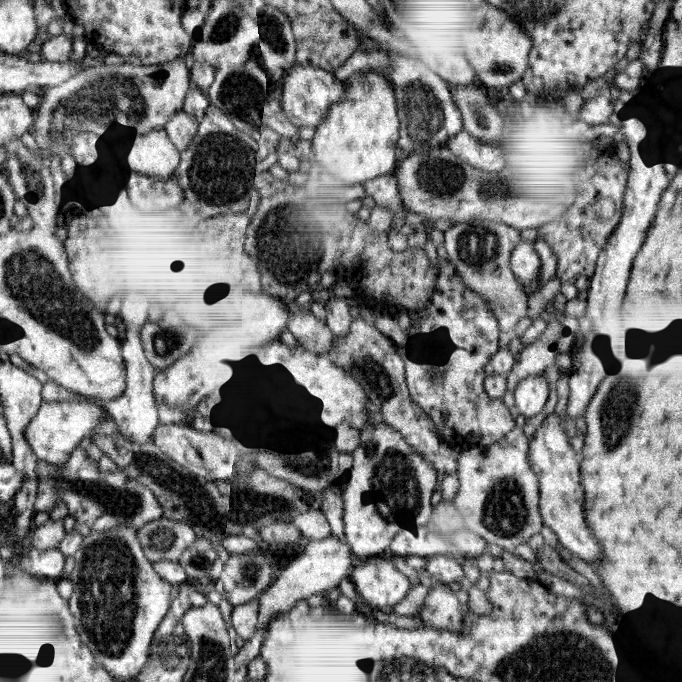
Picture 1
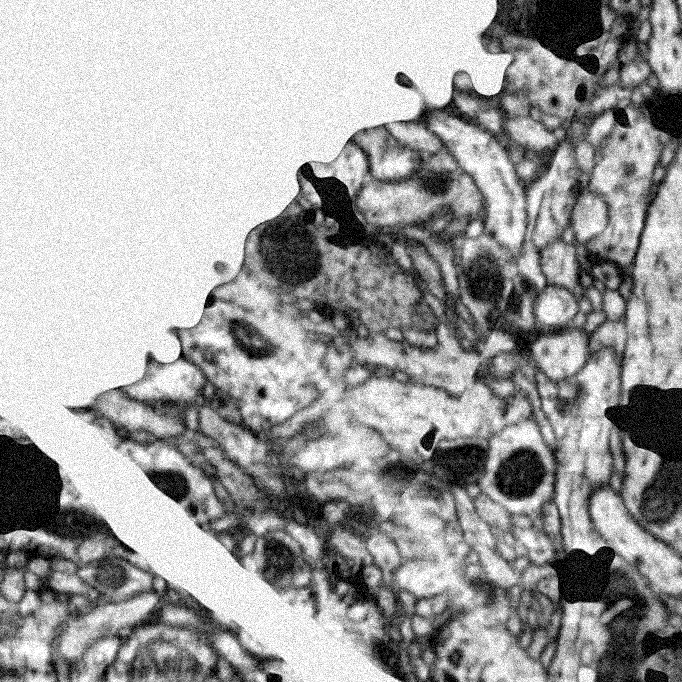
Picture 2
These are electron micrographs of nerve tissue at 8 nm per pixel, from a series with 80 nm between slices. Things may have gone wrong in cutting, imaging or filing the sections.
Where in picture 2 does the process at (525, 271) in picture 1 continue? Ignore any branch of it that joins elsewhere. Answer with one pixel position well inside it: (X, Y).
(560, 263)

